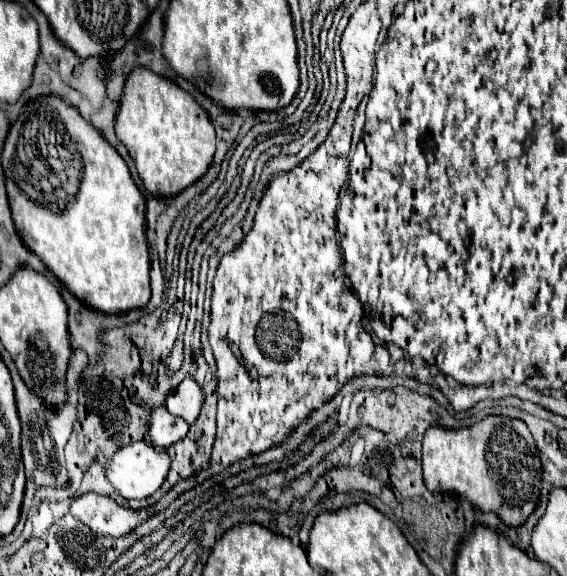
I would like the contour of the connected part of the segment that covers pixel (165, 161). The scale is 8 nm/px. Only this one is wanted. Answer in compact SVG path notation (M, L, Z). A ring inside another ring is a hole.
M145 67L133 69L127 77L115 133L129 149L139 177L153 197L169 199L193 185L205 175L215 153L215 129L205 109L171 79Z

